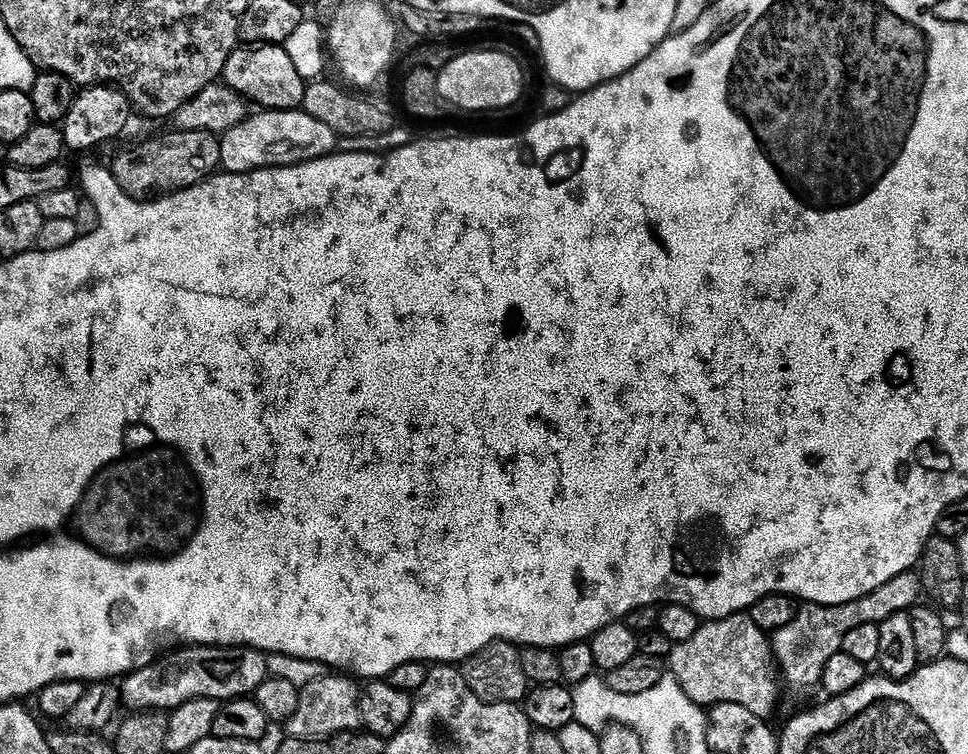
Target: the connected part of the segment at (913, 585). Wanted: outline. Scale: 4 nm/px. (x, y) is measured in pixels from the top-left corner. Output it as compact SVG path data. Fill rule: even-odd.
M915 571L898 574L898 578L890 578L882 586L878 586L870 594L858 598L854 602L846 602L838 606L826 606L825 604L805 603L797 611L797 614L786 626L782 626L777 632L771 633L770 647L774 653L778 672L785 676L796 688L808 688L819 685L822 670L834 654L842 650L846 634L854 630L854 626L874 624L879 626L899 612L908 612L917 607L916 600L922 596L920 577Z

